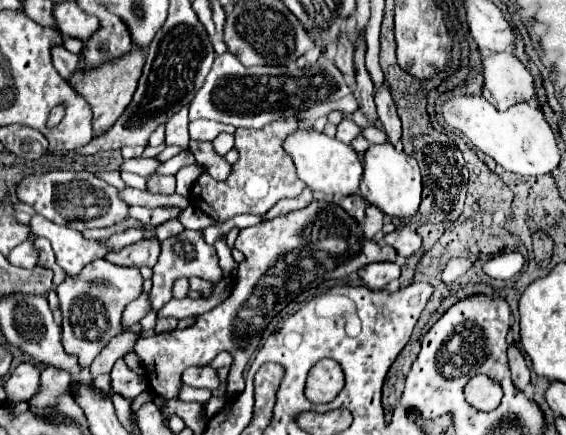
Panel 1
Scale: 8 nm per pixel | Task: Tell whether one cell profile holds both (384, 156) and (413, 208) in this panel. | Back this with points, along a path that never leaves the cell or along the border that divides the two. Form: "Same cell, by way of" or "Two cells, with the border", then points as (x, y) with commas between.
Same cell, by way of (401, 182)

